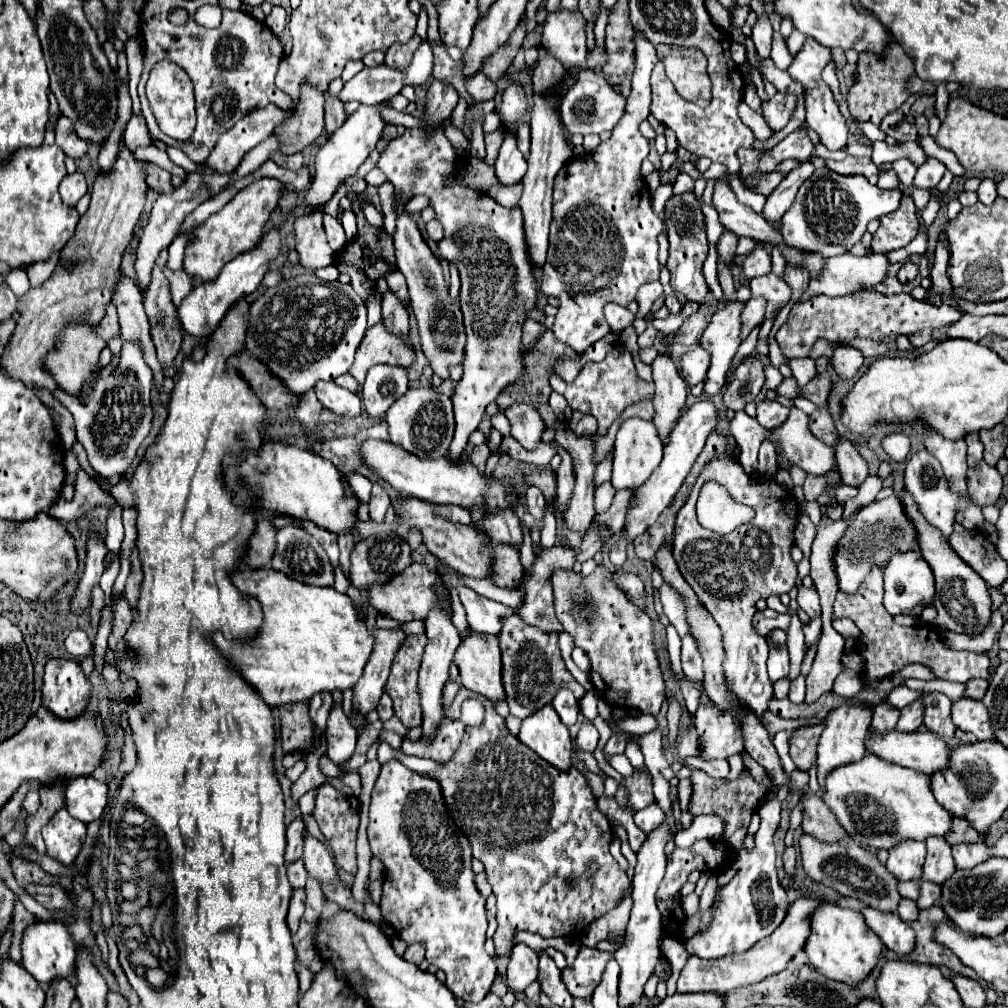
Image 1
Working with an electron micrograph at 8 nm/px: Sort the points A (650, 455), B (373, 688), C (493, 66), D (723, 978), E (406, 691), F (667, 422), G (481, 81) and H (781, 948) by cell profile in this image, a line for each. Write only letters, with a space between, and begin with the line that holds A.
A
B
C
D H
E
F
G

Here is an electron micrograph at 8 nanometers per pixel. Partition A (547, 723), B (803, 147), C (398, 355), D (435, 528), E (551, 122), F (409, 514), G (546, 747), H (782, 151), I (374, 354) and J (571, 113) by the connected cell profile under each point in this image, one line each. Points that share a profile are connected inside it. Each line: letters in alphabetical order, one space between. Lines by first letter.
A G
B H
C I
D F
E
J

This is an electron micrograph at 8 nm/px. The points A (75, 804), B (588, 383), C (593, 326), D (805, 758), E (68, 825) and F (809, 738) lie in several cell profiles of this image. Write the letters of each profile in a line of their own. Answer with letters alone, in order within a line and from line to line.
A
B
C
D F
E

